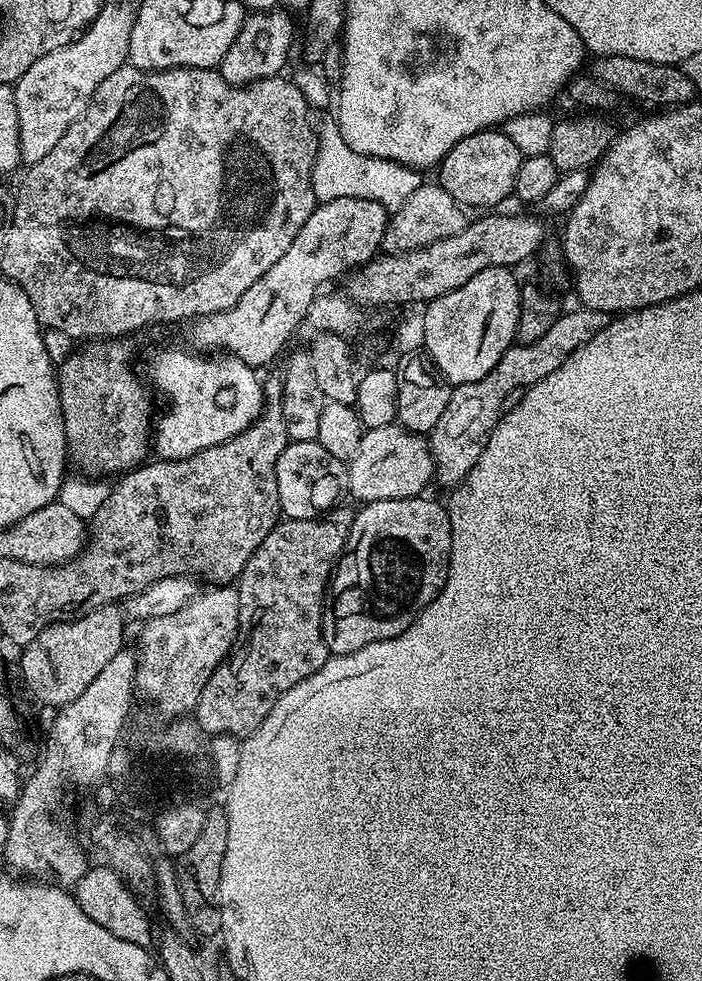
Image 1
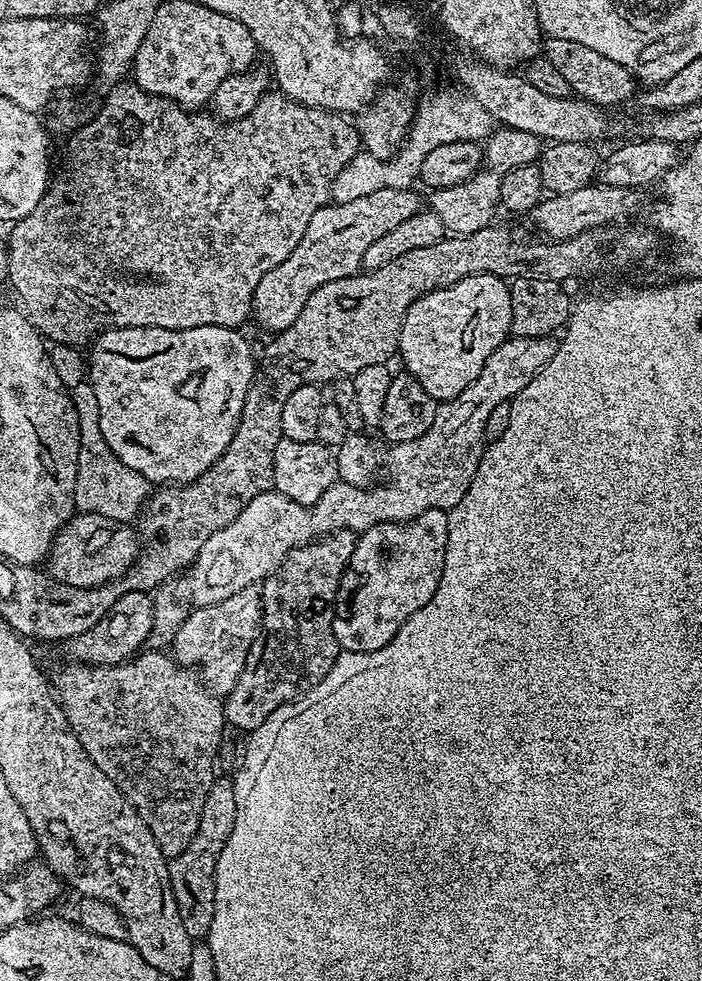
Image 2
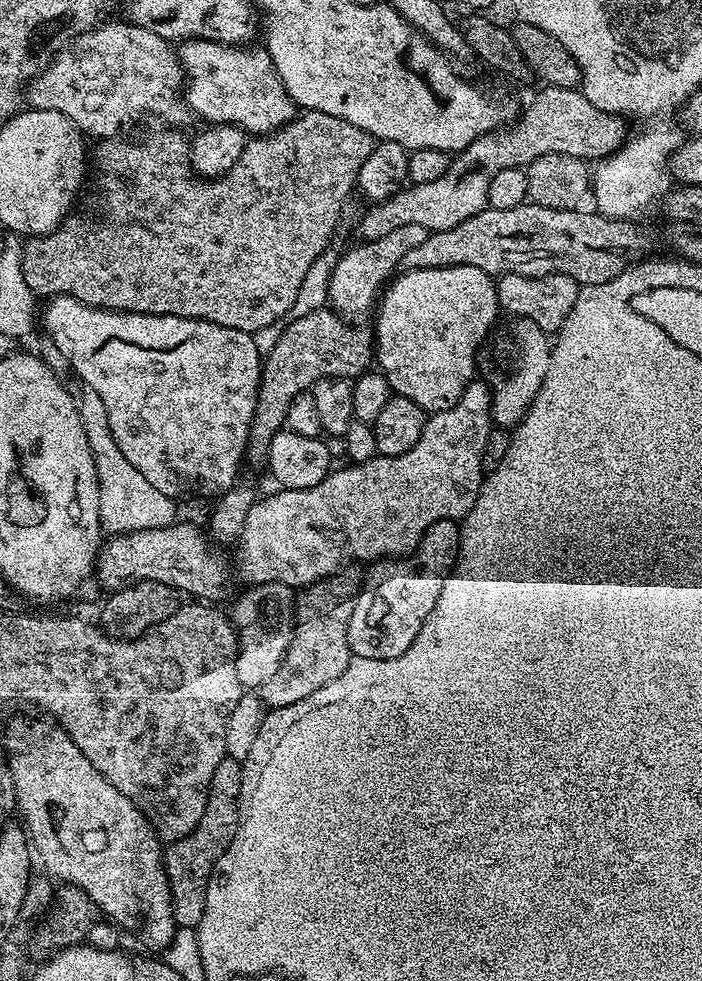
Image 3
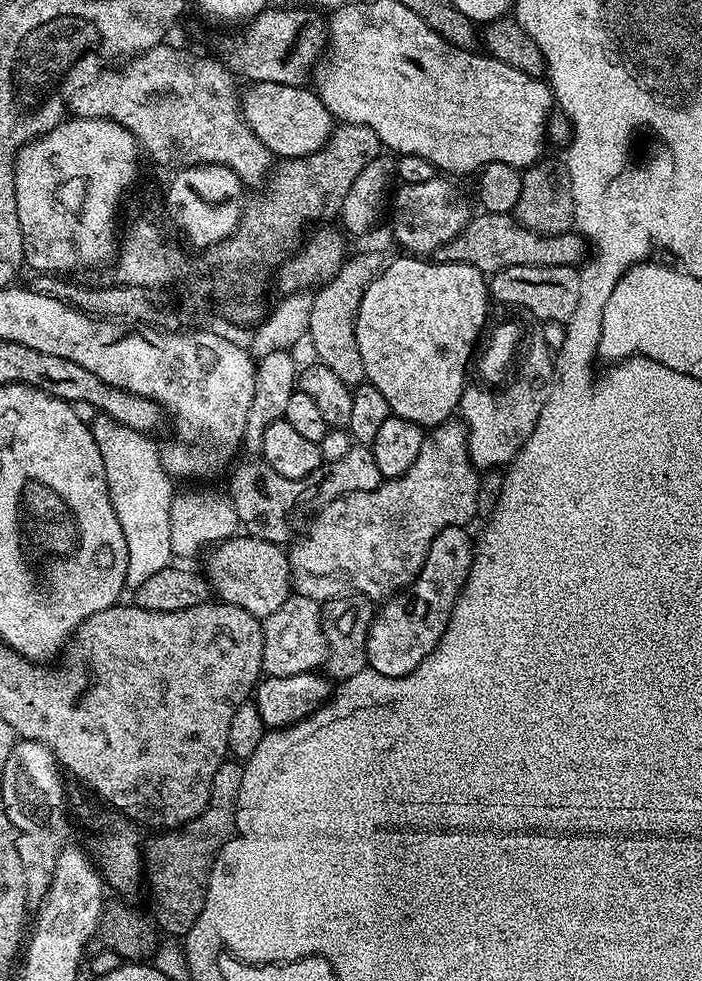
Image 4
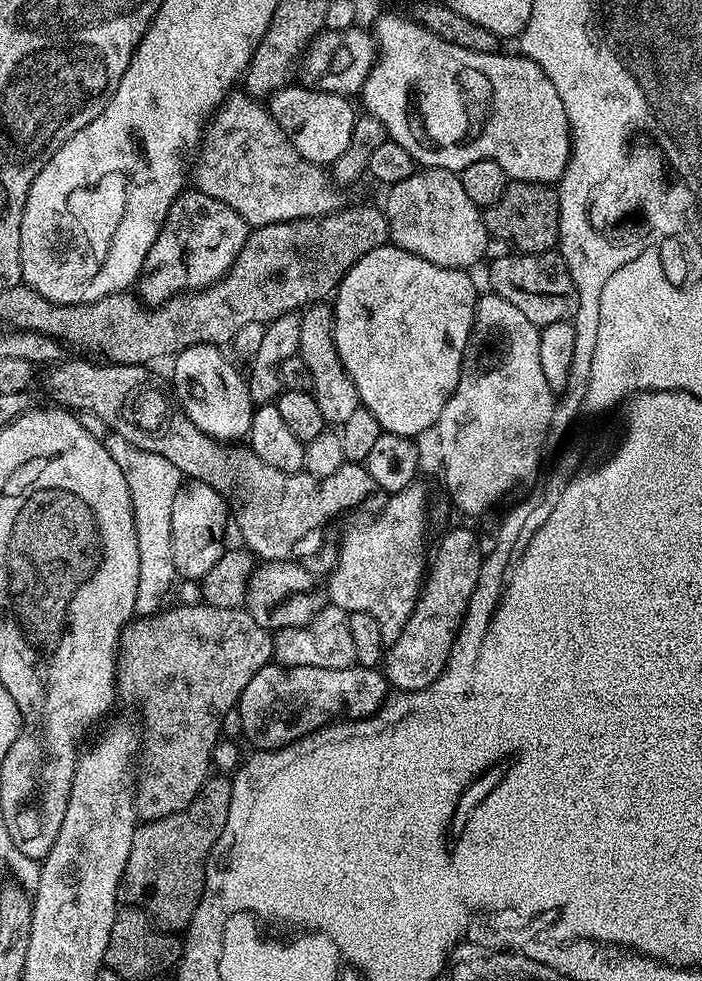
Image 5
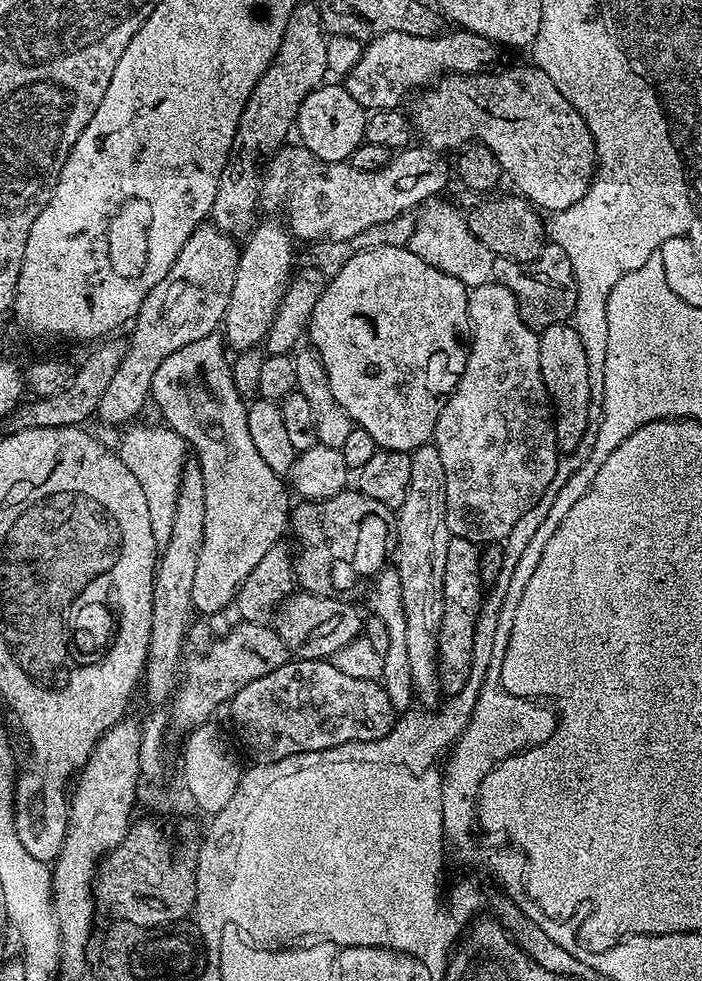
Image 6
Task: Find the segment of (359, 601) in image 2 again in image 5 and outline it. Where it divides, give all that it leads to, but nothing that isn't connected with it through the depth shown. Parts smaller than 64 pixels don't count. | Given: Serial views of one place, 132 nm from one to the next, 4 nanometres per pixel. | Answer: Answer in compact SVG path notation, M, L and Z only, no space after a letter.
M452 528L440 540L436 557L431 557L420 595L402 634L389 645L384 659L384 674L397 691L413 692L436 684L456 641L457 631L467 615L468 599L482 577L482 557L478 535L468 528Z

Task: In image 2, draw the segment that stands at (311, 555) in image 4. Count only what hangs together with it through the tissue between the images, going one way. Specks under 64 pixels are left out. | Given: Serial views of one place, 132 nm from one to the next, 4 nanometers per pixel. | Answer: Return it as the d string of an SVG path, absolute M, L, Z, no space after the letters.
M513 336L507 340L486 358L486 366L462 394L458 394L453 400L445 400L439 405L434 414L434 422L430 422L430 430L422 434L422 438L414 438L410 442L393 444L386 452L386 472L388 468L388 481L373 483L371 486L359 488L350 484L339 482L332 484L322 498L313 504L294 502L294 498L286 498L286 494L275 490L258 494L251 502L246 502L246 510L230 522L230 526L222 526L215 534L210 534L206 542L202 542L202 550L198 550L196 559L187 569L187 574L192 580L192 604L195 607L214 606L214 602L226 602L238 590L246 590L251 584L259 585L269 574L276 569L290 554L290 550L301 548L314 540L325 536L331 536L348 528L354 533L365 532L375 524L405 524L407 520L418 518L418 514L426 514L426 510L442 508L451 510L462 502L462 494L470 490L470 482L476 476L478 462L482 458L486 441L486 418L490 418L494 406L498 402L511 400L513 396L523 390L532 379L539 374L542 366L550 362L556 353L557 341L552 336Z

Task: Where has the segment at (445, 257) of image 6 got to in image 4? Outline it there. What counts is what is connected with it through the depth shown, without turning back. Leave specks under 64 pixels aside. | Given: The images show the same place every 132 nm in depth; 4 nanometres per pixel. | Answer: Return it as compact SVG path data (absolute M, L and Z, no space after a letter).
M437 176L427 182L399 185L390 202L392 232L405 251L416 256L426 256L461 232L471 219L465 202L460 200L455 188L445 177Z

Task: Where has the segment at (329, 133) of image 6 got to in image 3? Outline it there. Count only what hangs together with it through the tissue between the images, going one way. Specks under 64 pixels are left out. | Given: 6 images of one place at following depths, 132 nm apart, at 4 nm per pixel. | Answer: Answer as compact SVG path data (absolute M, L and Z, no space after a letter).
M186 40L179 45L178 55L180 67L183 68L186 77L186 87L182 92L186 108L194 115L208 120L204 122L209 125L234 124L244 133L258 137L277 132L284 124L296 119L298 106L290 98L290 94L286 94L286 86L282 86L282 78L278 78L267 48L219 44L213 40Z

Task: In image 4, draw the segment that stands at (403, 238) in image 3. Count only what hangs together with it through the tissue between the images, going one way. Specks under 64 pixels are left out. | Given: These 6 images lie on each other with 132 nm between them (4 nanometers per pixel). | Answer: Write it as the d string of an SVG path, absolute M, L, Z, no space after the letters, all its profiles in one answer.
M376 252L349 255L338 274L319 285L313 295L307 339L312 340L312 348L316 351L315 359L330 366L330 370L334 370L334 374L338 374L338 378L342 378L342 382L349 386L365 383L362 354L358 354L356 341L356 315L362 294L366 294L366 286L370 286L385 263L385 257L380 257Z

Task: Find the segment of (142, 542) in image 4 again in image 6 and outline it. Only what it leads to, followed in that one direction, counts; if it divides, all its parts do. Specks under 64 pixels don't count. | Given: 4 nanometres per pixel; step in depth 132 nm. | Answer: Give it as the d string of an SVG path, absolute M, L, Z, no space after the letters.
M132 422L123 429L120 436L118 455L122 463L138 478L138 486L142 486L142 494L146 494L146 507L150 513L150 531L154 534L154 542L163 546L170 540L170 529L174 526L174 506L178 502L178 490L182 470L186 463L184 439L176 431L167 426L140 424Z

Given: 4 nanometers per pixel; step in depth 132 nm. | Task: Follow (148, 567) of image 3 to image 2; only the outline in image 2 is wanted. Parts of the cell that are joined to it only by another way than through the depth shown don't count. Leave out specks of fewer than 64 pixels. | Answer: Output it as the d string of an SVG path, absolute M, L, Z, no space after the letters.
M77 511L52 539L52 548L46 557L46 571L58 582L66 582L66 586L102 586L124 576L126 570L136 563L141 547L137 529L131 523Z

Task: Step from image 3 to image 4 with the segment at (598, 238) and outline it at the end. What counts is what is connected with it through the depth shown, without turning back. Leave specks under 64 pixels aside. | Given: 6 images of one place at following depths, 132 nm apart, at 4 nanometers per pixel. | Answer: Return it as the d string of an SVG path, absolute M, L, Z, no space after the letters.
M481 211L479 215L473 215L456 237L435 251L439 263L469 264L482 273L491 274L510 266L576 266L585 259L585 237L575 231L543 236L522 226L509 214Z

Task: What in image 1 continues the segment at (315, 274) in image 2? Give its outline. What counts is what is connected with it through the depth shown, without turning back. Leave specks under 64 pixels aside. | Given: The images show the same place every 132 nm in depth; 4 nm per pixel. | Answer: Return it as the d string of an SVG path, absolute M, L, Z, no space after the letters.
M334 198L317 203L310 218L306 218L302 230L294 238L290 250L286 250L286 254L282 254L282 258L278 258L278 262L274 262L274 266L270 266L270 270L266 270L266 274L262 274L262 278L258 278L258 282L254 282L254 286L250 286L250 290L246 290L246 294L242 294L242 298L230 306L230 310L201 316L195 321L192 340L197 345L193 345L200 350L219 350L237 356L242 362L253 366L270 363L280 351L283 353L289 347L288 339L295 334L296 327L299 329L303 325L304 316L323 289L320 287L324 282L334 276L343 277L349 270L359 268L381 251L380 243L386 234L389 219L389 209L366 198Z

